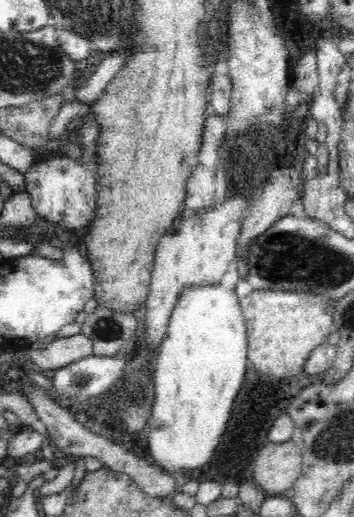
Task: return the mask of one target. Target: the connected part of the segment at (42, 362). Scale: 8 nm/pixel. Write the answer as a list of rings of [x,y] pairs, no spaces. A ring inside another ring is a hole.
[[[79,333],[65,338],[55,338],[44,350],[27,350],[25,357],[47,374],[69,364],[92,356],[93,341]]]

